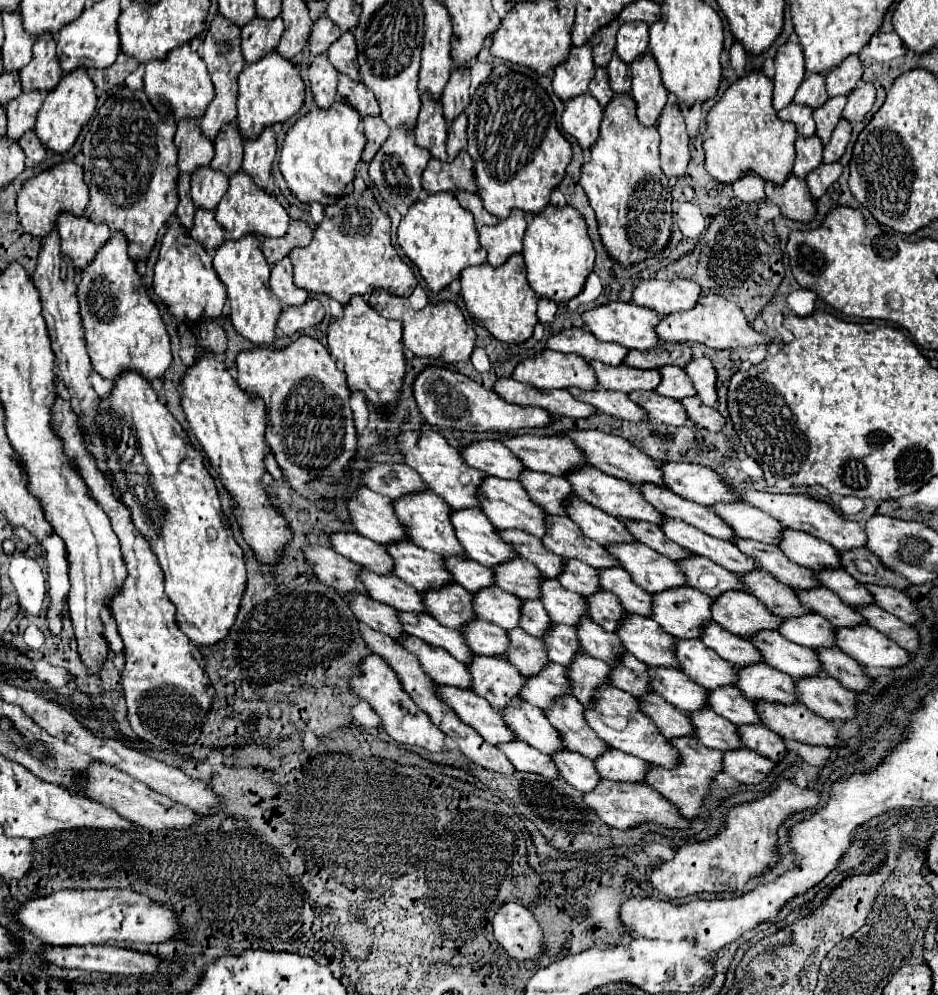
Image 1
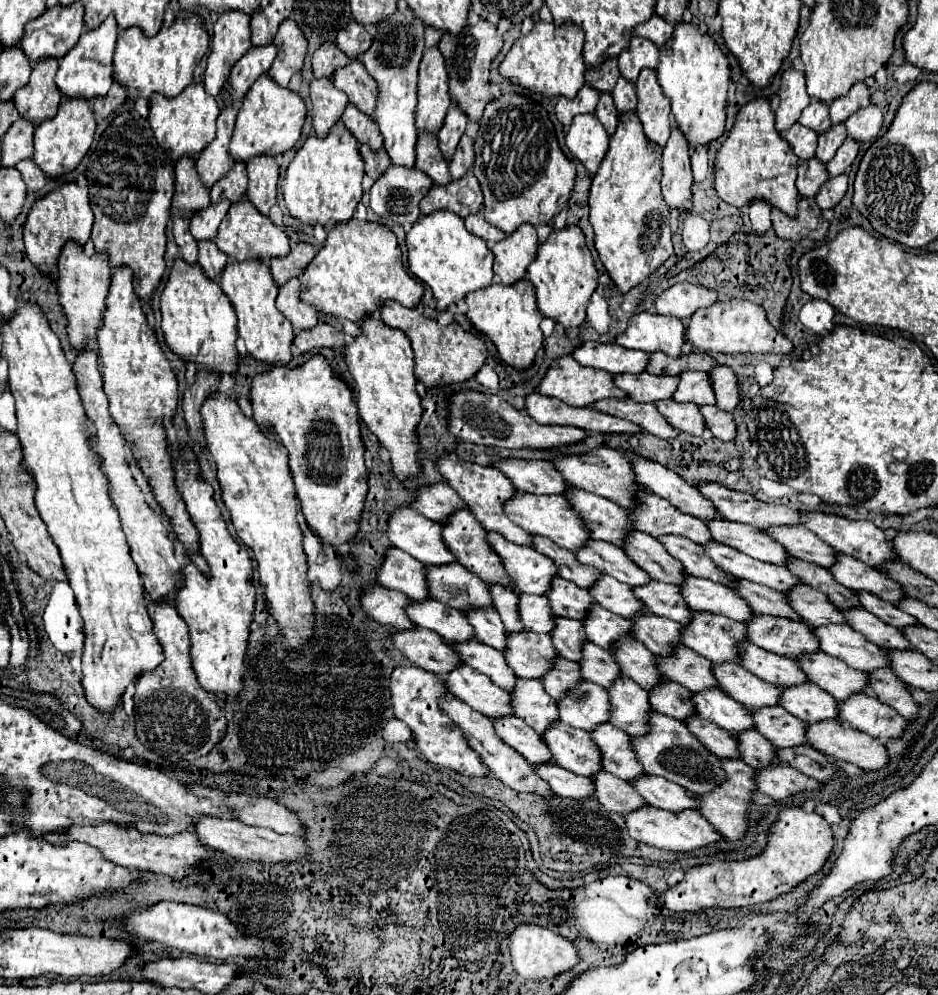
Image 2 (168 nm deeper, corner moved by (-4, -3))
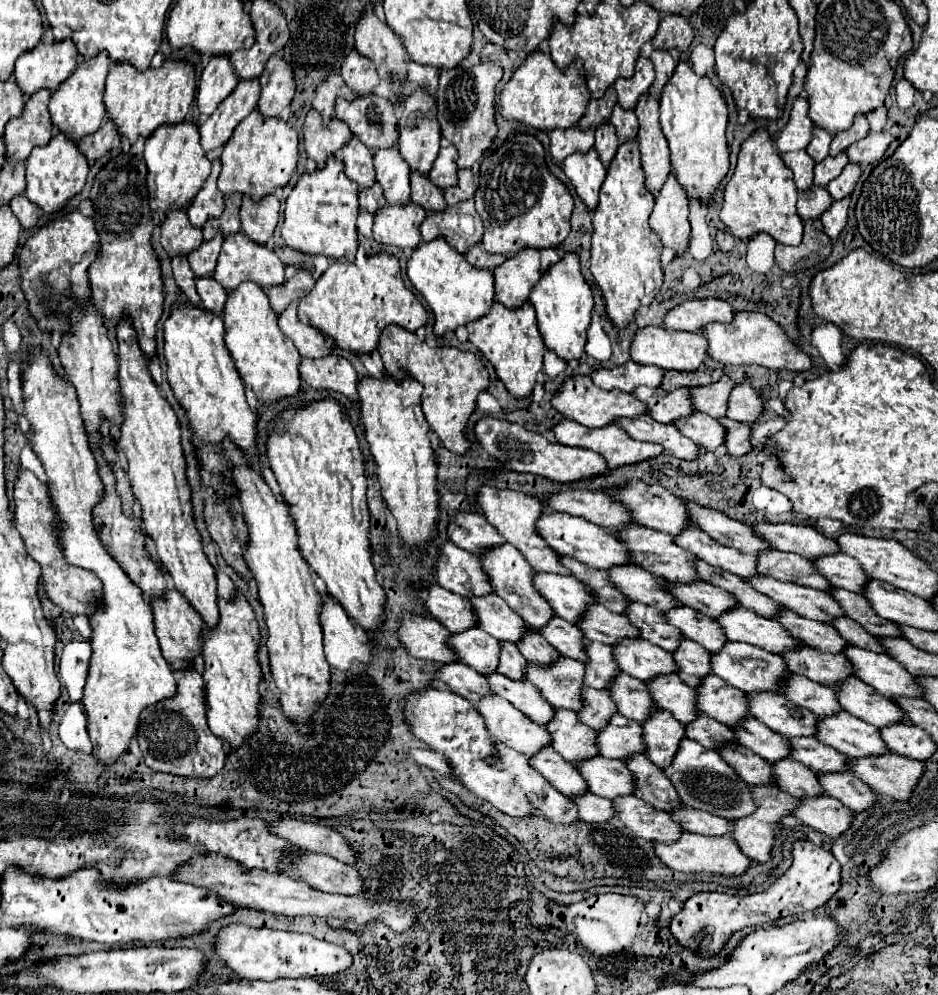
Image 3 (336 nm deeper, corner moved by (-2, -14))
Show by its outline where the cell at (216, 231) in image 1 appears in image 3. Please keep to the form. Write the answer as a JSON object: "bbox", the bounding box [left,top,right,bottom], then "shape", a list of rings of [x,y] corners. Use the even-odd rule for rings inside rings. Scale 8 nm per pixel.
{"bbox":[196,276,226,314],"shape":[[[202,276],[196,278],[196,290],[200,294],[200,306],[206,310],[212,310],[216,314],[222,312],[226,302],[226,288],[214,280],[214,276]]]}

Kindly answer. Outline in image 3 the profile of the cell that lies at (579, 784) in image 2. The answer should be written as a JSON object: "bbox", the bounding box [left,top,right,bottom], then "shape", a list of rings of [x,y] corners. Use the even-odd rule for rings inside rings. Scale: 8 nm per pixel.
{"bbox":[570,792,614,822],"shape":[[[584,792],[582,796],[574,796],[570,800],[576,804],[580,820],[586,820],[586,822],[606,822],[614,814],[610,800],[594,796],[592,792]]]}

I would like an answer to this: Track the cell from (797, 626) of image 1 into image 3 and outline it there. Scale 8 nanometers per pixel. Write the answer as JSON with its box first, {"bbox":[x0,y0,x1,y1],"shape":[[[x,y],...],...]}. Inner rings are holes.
{"bbox":[842,646,922,698],"shape":[[[846,646],[842,654],[850,662],[854,676],[870,684],[878,694],[886,698],[922,696],[922,690],[914,684],[914,676],[910,676],[906,668],[902,668],[902,664],[898,664],[890,656],[870,652],[858,646]]]}

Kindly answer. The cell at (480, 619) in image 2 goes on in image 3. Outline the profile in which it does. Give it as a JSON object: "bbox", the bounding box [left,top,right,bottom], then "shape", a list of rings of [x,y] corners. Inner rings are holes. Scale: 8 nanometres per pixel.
{"bbox":[498,640,526,680],"shape":[[[502,640],[500,642],[500,664],[498,664],[498,672],[502,672],[504,676],[510,676],[514,680],[522,680],[522,672],[526,668],[526,660],[522,660],[522,654],[518,652],[518,648],[514,648],[512,642]]]}

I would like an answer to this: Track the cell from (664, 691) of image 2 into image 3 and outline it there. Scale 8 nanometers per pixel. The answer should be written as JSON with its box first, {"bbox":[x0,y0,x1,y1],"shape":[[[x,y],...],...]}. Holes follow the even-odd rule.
{"bbox":[684,714,734,748],"shape":[[[696,714],[696,718],[684,726],[684,734],[686,738],[702,744],[704,748],[722,748],[724,742],[734,740],[726,724],[718,724],[704,714]]]}

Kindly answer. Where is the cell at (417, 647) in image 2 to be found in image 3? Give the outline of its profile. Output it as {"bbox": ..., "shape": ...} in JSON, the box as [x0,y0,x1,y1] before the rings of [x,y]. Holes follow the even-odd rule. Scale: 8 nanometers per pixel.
{"bbox":[434,662,492,704],"shape":[[[462,662],[440,664],[434,670],[434,678],[444,682],[452,692],[464,696],[472,704],[476,704],[482,696],[492,694],[490,686],[486,684],[486,678]]]}

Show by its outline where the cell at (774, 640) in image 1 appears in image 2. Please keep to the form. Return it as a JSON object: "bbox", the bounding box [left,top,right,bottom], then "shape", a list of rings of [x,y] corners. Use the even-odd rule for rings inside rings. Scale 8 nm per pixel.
{"bbox":[798,651,868,701],"shape":[[[822,651],[800,657],[798,663],[812,683],[828,691],[838,701],[844,701],[844,697],[850,697],[852,693],[862,693],[868,685],[868,673],[856,671],[844,665],[844,661],[828,657]]]}

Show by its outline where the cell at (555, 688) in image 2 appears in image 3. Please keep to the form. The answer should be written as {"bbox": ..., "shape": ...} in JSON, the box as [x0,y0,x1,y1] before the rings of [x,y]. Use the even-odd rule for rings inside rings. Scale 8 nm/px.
{"bbox":[576,686,616,730],"shape":[[[582,686],[582,708],[576,710],[576,716],[582,724],[596,730],[606,724],[610,712],[616,712],[616,708],[606,690]]]}

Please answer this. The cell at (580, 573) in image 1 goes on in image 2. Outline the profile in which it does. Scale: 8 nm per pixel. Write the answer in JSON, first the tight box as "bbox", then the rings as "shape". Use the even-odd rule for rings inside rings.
{"bbox":[590,575,644,619],"shape":[[[604,575],[592,589],[590,595],[608,611],[622,615],[626,619],[634,619],[644,615],[644,603],[632,593],[630,585],[616,581],[614,577]]]}

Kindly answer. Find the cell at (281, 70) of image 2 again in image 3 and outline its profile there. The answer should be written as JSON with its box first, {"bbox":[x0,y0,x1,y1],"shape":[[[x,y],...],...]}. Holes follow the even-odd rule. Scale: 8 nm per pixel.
{"bbox":[258,54,296,116],"shape":[[[274,54],[260,76],[262,94],[258,100],[258,110],[264,116],[280,116],[280,112],[292,102],[296,92],[292,66],[284,60],[282,54]]]}

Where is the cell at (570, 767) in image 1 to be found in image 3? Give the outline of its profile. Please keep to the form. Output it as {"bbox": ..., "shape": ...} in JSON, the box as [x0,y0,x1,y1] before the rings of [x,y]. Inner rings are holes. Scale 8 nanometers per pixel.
{"bbox":[612,796,682,844],"shape":[[[636,796],[612,798],[612,808],[614,818],[644,840],[660,840],[670,844],[678,840],[678,834],[682,832],[682,828],[678,828],[678,824],[674,824],[666,812],[652,808]]]}

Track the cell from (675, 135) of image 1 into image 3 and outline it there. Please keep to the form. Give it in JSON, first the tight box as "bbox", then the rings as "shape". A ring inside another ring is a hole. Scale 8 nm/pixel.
{"bbox":[650,172,690,254],"shape":[[[674,172],[656,194],[656,204],[650,216],[650,226],[658,234],[664,246],[670,246],[676,254],[682,254],[690,238],[688,222],[688,194],[678,184]]]}

